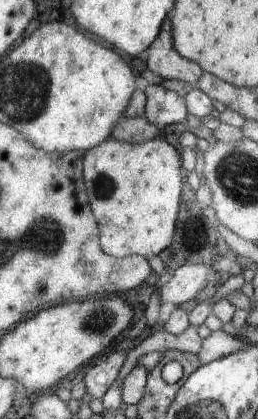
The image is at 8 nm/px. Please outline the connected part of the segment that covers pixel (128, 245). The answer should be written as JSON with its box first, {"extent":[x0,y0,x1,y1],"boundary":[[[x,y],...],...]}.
{"extent":[82,136,185,258],"boundary":[[[161,136],[142,143],[124,143],[119,139],[106,138],[101,144],[85,152],[82,173],[85,175],[90,207],[98,222],[103,252],[117,258],[131,255],[151,258],[163,252],[173,242],[175,224],[181,212],[182,194],[185,189],[179,152],[173,148],[173,145],[161,140]]]}

